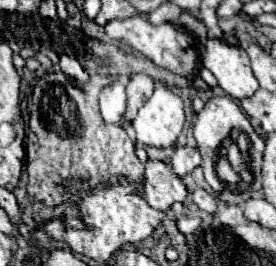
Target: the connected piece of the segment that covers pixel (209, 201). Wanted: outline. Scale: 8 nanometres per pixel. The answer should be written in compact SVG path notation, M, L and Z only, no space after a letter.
M195 189L195 191L191 193L191 197L193 197L193 201L195 201L195 205L197 205L199 209L203 209L203 211L207 211L207 213L215 213L215 211L217 211L217 199L215 199L213 195L209 195L207 191Z

